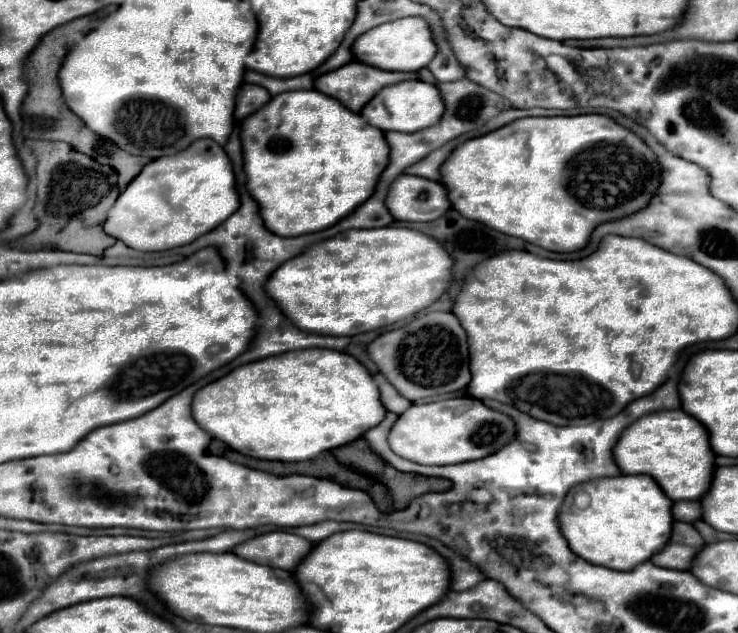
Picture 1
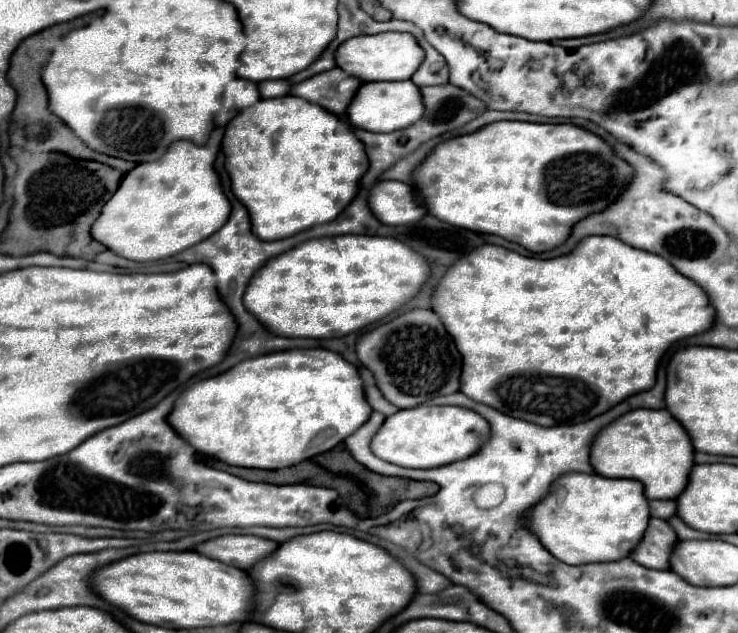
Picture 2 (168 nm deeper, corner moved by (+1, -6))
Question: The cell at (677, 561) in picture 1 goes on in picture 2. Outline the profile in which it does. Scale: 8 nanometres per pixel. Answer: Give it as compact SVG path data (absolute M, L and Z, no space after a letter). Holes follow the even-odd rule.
M650 519L642 543L630 553L630 559L652 569L668 569L670 549L678 541L674 529L660 519Z

